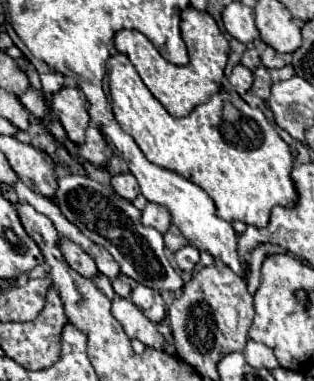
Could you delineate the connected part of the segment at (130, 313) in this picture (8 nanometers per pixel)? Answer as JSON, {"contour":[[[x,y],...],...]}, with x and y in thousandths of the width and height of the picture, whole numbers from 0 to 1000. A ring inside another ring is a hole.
{"contour":[[[363,785],[357,790],[357,827],[395,858],[414,890],[446,890],[459,906],[484,916],[522,911],[522,885],[503,874],[497,853],[452,827],[452,816],[414,785]]]}

